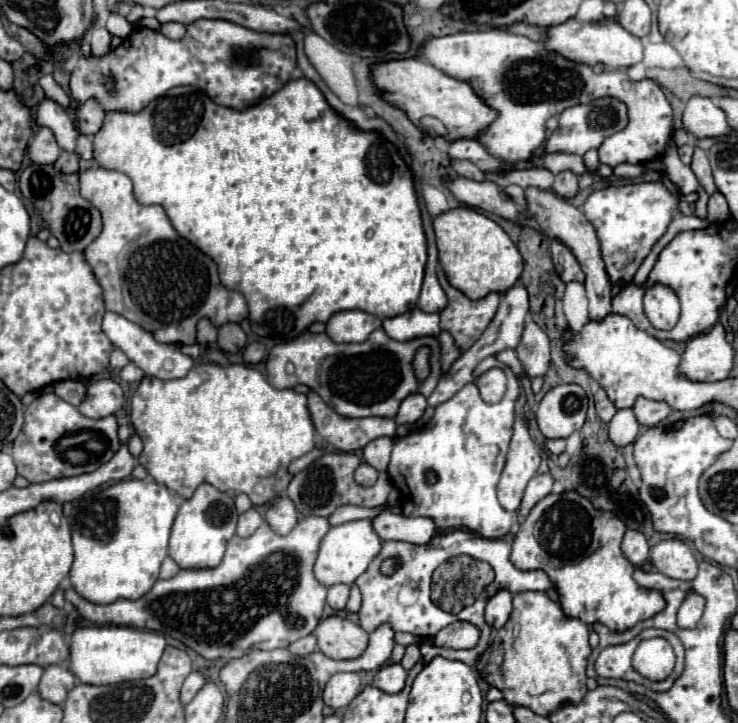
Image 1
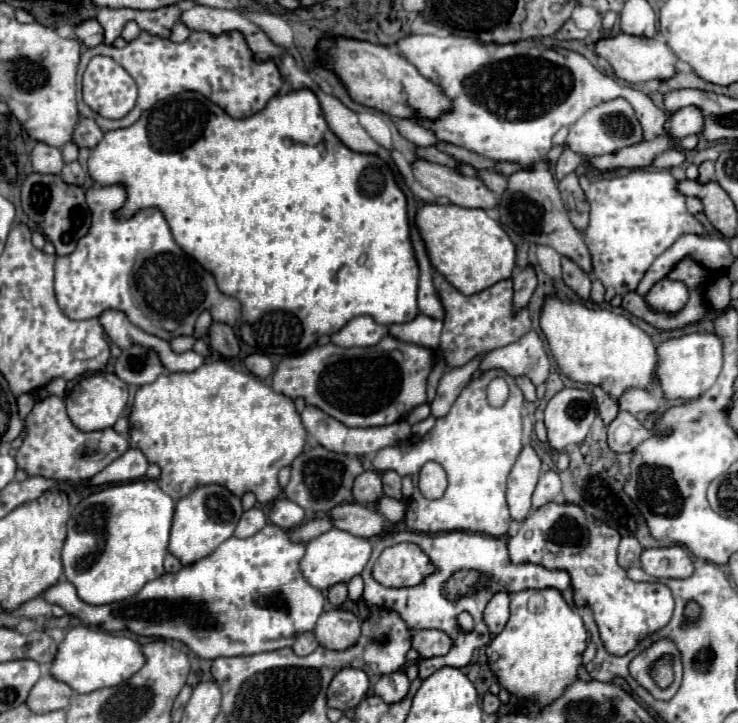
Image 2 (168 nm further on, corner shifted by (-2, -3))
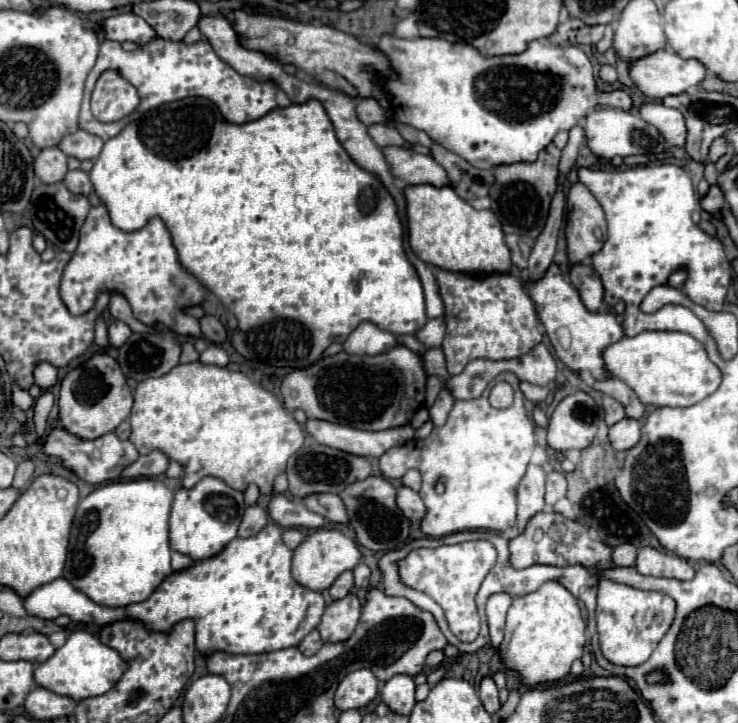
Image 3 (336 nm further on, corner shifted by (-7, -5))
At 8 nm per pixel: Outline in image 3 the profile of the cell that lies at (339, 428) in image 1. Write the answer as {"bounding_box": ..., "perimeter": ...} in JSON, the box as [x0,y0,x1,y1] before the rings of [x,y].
{"bounding_box":[305,419,413,457],"perimeter":[[[307,419],[305,429],[321,443],[333,449],[341,449],[361,457],[381,457],[387,449],[403,445],[413,439],[411,425],[393,427],[389,431],[361,431],[337,423],[325,423],[321,419]]]}

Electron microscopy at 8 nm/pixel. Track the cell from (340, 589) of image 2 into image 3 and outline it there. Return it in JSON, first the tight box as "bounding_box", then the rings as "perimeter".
{"bounding_box":[329,571,353,601],"perimeter":[[[345,571],[337,577],[337,581],[331,585],[329,589],[329,595],[337,601],[337,599],[343,599],[345,595],[349,595],[353,591],[353,573],[351,571]]]}

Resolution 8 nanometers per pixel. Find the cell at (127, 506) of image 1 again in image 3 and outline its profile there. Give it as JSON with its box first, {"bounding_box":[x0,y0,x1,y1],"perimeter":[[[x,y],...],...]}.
{"bounding_box":[63,475,179,607],"perimeter":[[[166,475],[117,481],[81,499],[63,577],[97,605],[123,607],[145,601],[171,575],[169,511],[179,482]]]}

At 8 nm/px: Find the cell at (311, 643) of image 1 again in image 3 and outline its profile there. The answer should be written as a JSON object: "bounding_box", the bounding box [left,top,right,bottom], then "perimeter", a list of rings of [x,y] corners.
{"bounding_box":[299,629,323,655],"perimeter":[[[315,629],[315,631],[311,631],[311,633],[299,643],[299,651],[301,651],[303,655],[315,655],[315,653],[321,649],[321,645],[323,645],[323,641],[319,639],[319,631]]]}

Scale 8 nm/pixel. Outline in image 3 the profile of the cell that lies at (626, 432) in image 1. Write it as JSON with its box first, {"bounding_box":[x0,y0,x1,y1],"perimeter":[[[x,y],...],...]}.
{"bounding_box":[609,419,641,451],"perimeter":[[[621,419],[619,423],[615,423],[609,429],[609,439],[615,451],[629,451],[631,447],[635,447],[641,439],[641,429],[639,429],[639,421],[637,419]]]}

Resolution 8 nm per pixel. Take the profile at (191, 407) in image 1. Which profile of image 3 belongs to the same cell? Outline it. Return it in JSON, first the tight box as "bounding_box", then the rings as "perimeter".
{"bounding_box":[129,363,305,495],"perimeter":[[[201,363],[177,365],[169,375],[141,381],[137,385],[129,421],[129,441],[141,455],[147,455],[149,451],[165,451],[171,461],[183,465],[185,473],[181,477],[181,487],[195,487],[203,477],[213,475],[237,491],[245,491],[247,485],[255,483],[263,495],[271,495],[275,477],[285,471],[289,457],[299,451],[305,439],[303,427],[285,411],[283,403],[271,391],[251,381],[245,373]]]}

